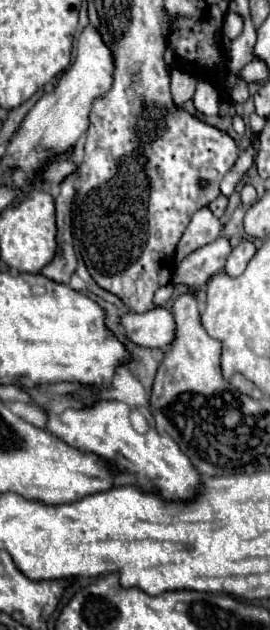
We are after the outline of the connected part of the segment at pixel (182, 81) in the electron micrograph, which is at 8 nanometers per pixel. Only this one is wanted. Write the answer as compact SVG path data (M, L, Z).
M179 66L171 70L171 94L173 94L173 100L177 106L181 106L183 102L193 98L195 82L197 82L197 78L187 70L183 70Z

